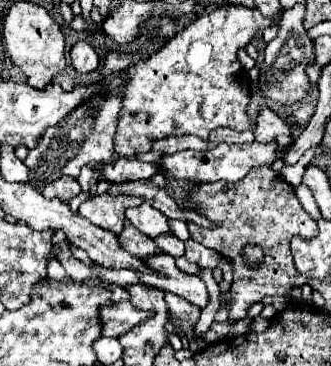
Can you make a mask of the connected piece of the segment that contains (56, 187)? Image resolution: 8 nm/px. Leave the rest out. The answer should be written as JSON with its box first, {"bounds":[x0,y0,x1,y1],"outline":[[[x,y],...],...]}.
{"bounds":[42,177,80,203],"outline":[[[60,177],[52,183],[46,183],[46,187],[42,189],[42,195],[48,199],[60,199],[64,203],[68,203],[72,197],[76,197],[80,193],[80,185],[76,179],[72,177]]]}

